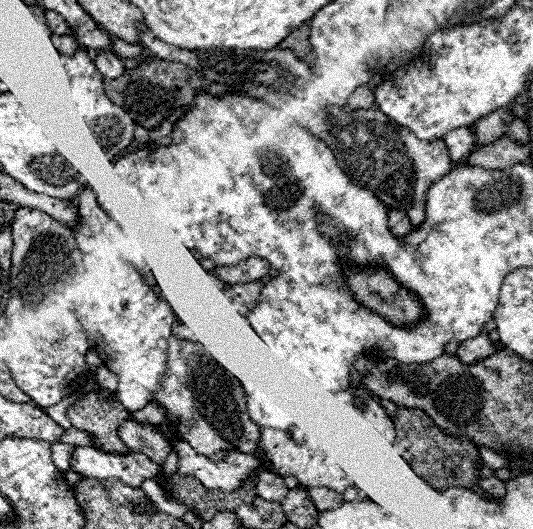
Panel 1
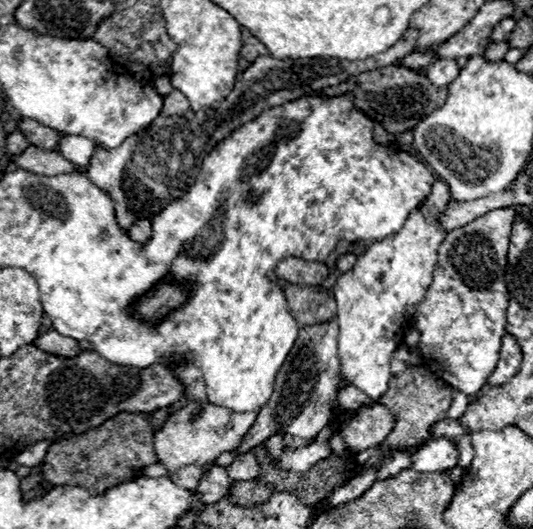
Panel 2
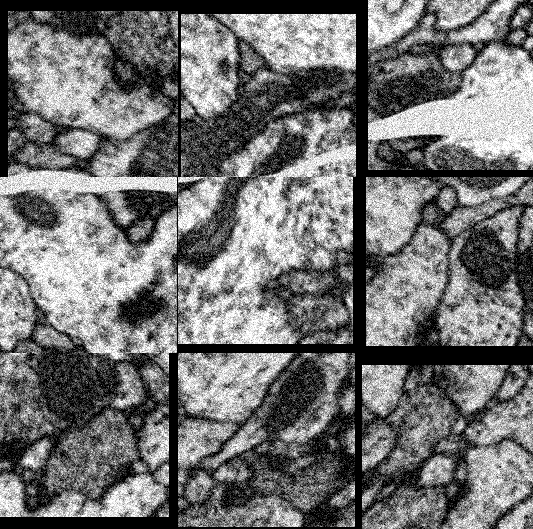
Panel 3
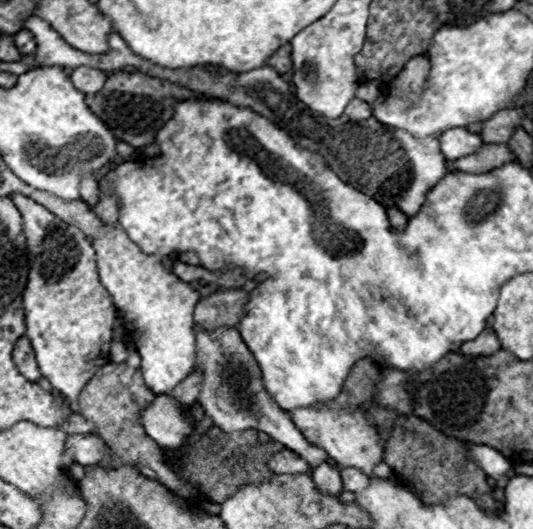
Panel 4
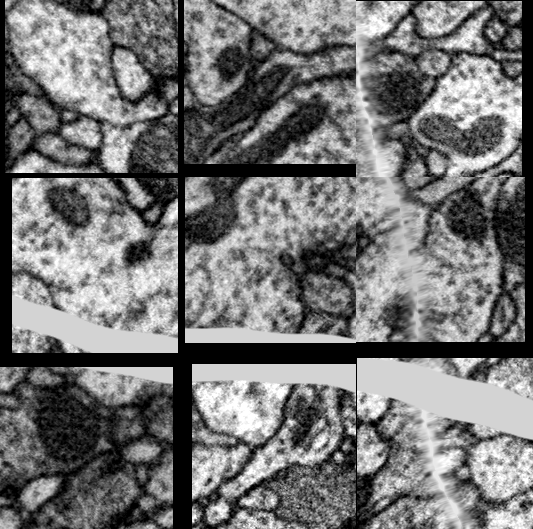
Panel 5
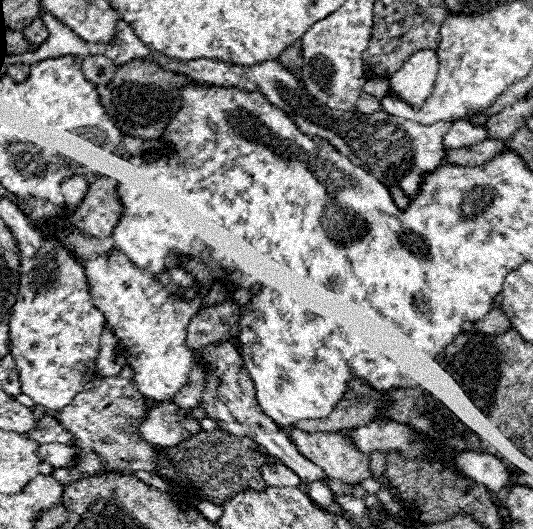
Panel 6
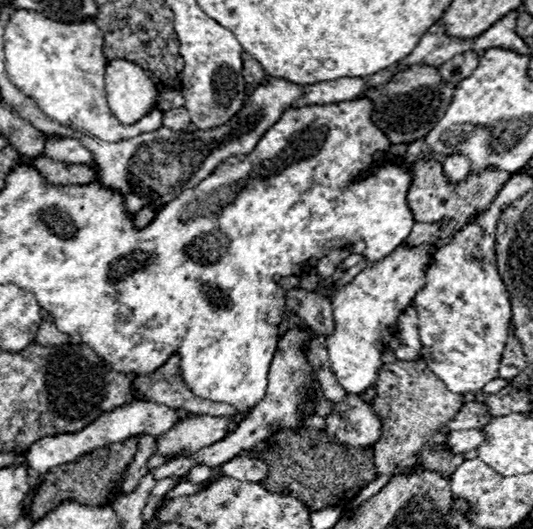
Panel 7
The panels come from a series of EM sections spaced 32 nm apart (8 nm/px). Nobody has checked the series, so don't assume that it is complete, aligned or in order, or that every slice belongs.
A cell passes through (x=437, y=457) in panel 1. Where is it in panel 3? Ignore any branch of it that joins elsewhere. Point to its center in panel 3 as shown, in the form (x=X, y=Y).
(x=102, y=455)

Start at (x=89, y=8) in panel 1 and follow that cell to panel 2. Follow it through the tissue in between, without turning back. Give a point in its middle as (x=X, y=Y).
(x=451, y=10)

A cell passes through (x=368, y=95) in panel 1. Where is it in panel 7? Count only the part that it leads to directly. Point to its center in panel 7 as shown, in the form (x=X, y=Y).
(x=179, y=119)

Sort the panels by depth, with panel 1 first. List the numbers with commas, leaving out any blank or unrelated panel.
1, 2, 3, 4, 5, 6, 7

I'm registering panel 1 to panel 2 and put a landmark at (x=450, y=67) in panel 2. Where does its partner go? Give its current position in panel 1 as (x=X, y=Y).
(x=102, y=58)

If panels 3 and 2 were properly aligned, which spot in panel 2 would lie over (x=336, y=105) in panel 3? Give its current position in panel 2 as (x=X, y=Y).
(x=338, y=91)

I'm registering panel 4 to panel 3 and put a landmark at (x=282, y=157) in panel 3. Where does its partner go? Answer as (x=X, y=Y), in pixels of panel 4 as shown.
(x=253, y=151)

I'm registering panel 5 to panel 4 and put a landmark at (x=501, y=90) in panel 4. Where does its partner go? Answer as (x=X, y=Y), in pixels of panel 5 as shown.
(x=42, y=77)

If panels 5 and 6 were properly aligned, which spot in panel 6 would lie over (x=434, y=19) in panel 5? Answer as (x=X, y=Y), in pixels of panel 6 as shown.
(x=99, y=24)

